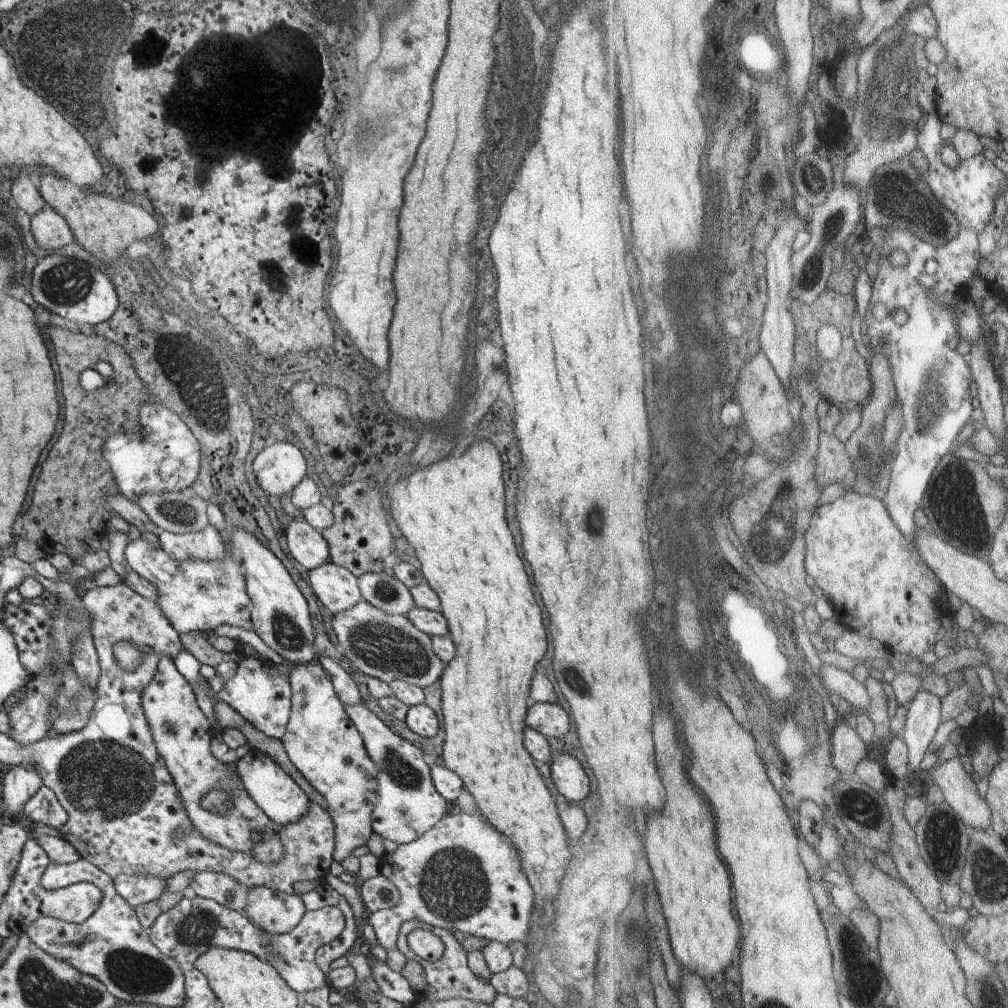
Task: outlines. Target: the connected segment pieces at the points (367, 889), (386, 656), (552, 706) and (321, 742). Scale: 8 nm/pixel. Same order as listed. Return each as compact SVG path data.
M382 874L365 879L358 893L368 913L395 907L400 902L399 890Z
M361 599L352 608L333 616L332 627L352 666L380 682L404 680L420 688L441 680L446 666L432 650L431 637L418 630L406 615L393 615Z
M533 703L528 706L525 724L546 738L562 738L569 735L569 715L558 703Z
M320 662L293 665L289 672L292 704L286 734L281 741L285 744L290 762L304 775L308 784L320 792L328 804L328 812L335 826L335 850L333 859L342 862L366 844L372 830L371 814L377 803L378 766L372 762L358 729L346 714L344 705L336 696L331 678Z

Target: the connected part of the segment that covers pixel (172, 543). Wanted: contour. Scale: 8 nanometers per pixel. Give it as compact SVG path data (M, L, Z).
M212 525L200 532L180 534L161 531L158 536L162 550L178 562L186 562L189 558L210 562L222 560L225 555L222 536Z

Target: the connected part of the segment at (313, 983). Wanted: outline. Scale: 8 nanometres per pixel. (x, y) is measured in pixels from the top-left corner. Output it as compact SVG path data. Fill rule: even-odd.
M324 906L316 911L307 911L302 920L288 934L269 934L268 950L272 950L269 963L279 972L284 982L300 996L317 988L330 986L327 975L316 964L315 954L320 946L332 942L342 934L345 927L344 914L338 907Z

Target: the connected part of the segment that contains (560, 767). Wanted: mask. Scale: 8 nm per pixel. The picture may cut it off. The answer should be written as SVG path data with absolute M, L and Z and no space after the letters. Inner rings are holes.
M566 752L554 754L550 762L552 781L558 792L569 802L582 802L594 790L592 776L580 756L568 756ZM590 792L590 794L588 794Z

